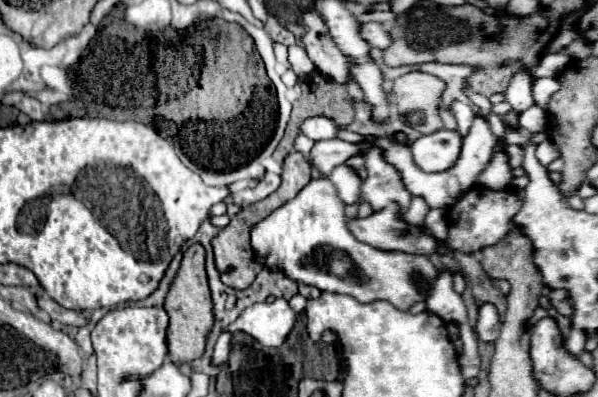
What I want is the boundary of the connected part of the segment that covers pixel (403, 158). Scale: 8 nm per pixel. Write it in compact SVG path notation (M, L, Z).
M475 118L473 128L471 128L469 134L463 138L463 148L461 148L461 156L459 156L457 164L455 164L453 168L445 170L445 172L435 172L435 174L429 174L429 172L423 172L421 168L417 168L409 146L393 144L393 142L389 142L387 138L379 138L379 140L375 140L373 144L381 146L383 152L385 152L385 160L389 160L395 168L401 170L403 182L405 182L407 190L409 190L413 196L423 196L431 208L449 210L469 188L473 188L473 186L477 184L479 174L483 172L485 164L491 160L493 146L495 146L495 138L493 138L493 132L491 132L489 124L487 124L483 118Z

